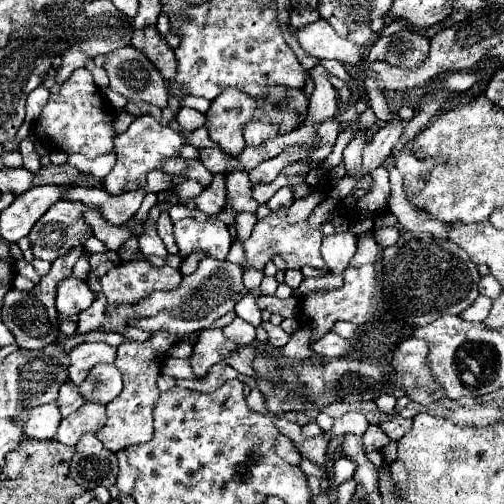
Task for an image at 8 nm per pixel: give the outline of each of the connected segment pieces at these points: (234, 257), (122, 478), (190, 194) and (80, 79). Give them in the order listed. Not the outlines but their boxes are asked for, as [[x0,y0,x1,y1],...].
[[227,238,245,266],[115,450,135,496],[175,180,205,204],[33,68,115,158]]

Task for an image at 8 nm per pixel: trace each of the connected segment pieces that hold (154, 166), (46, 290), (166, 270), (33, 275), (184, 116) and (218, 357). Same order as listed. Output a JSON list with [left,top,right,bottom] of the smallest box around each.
[[103,116,185,196],[1,246,85,350],[99,260,181,310],[15,260,41,282],[176,108,205,136],[191,328,239,378]]

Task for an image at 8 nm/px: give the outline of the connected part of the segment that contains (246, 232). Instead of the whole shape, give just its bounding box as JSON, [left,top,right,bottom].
[235,212,257,240]

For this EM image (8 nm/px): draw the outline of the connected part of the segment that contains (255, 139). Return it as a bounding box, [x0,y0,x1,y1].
[243,120,279,148]

